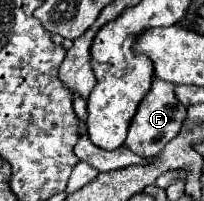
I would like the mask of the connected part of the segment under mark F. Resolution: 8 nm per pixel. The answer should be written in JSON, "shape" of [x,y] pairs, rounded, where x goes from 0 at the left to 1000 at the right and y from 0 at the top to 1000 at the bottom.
{"shape":[[[755,388],[735,468],[716,468],[716,488],[686,507],[676,557],[667,557],[647,617],[637,617],[627,687],[618,687],[608,726],[627,746],[657,746],[657,766],[706,776],[706,786],[765,776],[794,746],[794,726],[814,706],[833,706],[873,667],[873,647],[892,637],[902,597],[912,597],[912,527],[892,527],[873,507],[873,488],[853,468],[853,418],[804,408],[784,388]]]}

